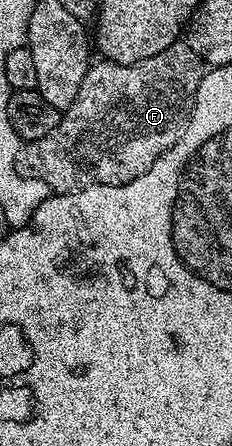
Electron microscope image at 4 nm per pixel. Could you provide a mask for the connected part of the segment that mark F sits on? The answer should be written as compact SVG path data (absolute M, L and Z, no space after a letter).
M177 41L174 45L170 45L170 49L162 49L162 53L154 53L154 57L146 57L146 61L138 61L137 63L109 63L107 61L93 62L88 68L86 77L82 81L82 89L78 89L78 97L74 97L74 105L70 105L67 111L60 116L60 124L50 133L46 133L46 137L31 140L23 148L22 163L24 163L29 172L35 178L46 181L49 188L53 192L65 195L71 191L77 191L83 187L90 185L126 185L130 181L134 181L138 177L142 177L142 173L146 173L154 165L154 161L158 161L158 157L162 157L162 153L166 153L172 146L180 140L182 133L186 133L188 122L192 116L192 106L196 100L198 93L198 85L202 81L206 70L205 62L195 54L188 46L187 42Z

